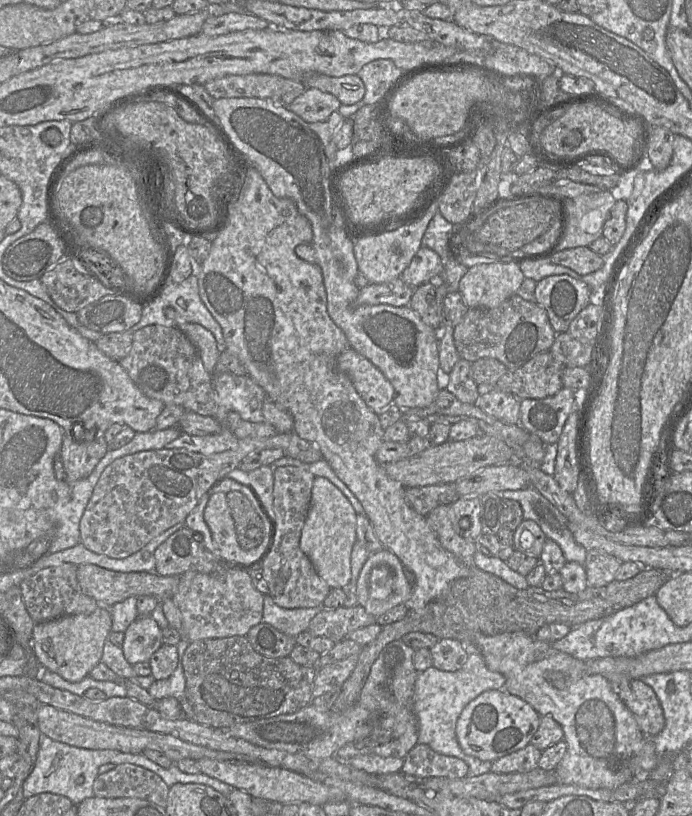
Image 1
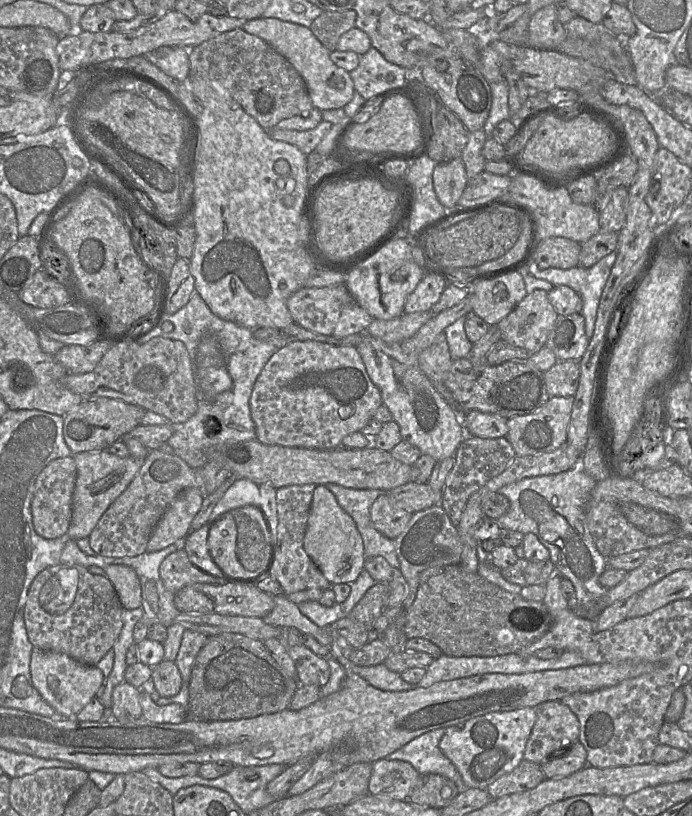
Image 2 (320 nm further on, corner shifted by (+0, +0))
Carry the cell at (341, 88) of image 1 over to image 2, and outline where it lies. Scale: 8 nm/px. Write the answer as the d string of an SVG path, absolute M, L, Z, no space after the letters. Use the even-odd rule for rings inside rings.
M262 17L246 21L242 28L247 33L264 40L293 65L305 81L314 108L321 111L339 109L352 100L355 88L349 72L331 60L331 52L310 28L277 18Z

